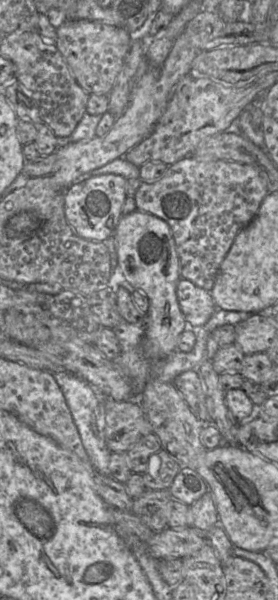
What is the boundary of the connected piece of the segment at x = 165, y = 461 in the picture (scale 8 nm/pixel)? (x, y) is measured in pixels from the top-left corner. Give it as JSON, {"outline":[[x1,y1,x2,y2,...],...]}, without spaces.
{"outline":[[161,448,151,456,148,469,143,474,145,486,151,490,167,490,180,470,177,458]]}

